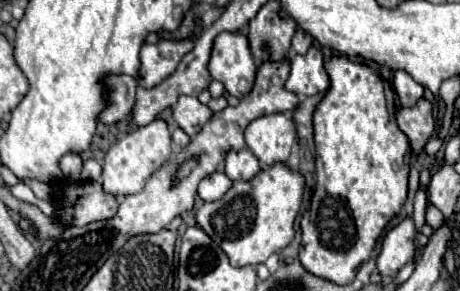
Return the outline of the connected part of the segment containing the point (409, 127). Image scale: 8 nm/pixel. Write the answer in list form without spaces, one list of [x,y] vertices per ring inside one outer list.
[[[420,98],[414,106],[402,106],[396,114],[400,130],[408,136],[412,152],[422,154],[428,138],[434,132],[434,114],[432,114],[432,102],[426,98]]]

